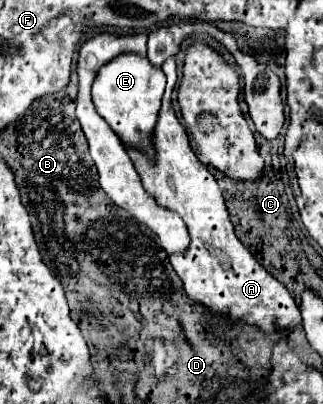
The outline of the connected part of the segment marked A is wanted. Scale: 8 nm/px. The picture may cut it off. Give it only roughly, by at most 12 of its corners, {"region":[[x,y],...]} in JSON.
{"region":[[172,109],[154,159],[124,147],[146,191],[186,223],[170,255],[192,301],[264,333],[298,305],[234,235],[222,191]]}

